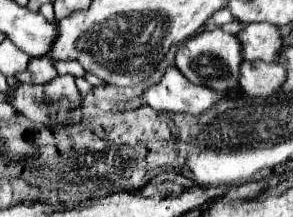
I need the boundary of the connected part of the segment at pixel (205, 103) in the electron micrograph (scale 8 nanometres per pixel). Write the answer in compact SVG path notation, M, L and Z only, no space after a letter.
M168 67L162 81L144 91L144 99L156 111L190 115L200 115L222 101L216 91L190 83L176 67Z

